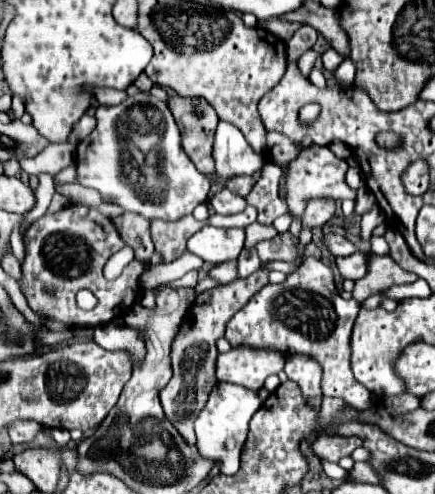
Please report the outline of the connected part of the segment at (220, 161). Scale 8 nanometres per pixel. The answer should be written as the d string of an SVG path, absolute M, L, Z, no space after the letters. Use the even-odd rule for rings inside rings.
M220 120L218 128L216 128L216 138L214 138L214 162L216 162L216 172L218 172L220 180L218 180L218 184L212 184L210 196L212 196L212 192L218 192L220 188L224 188L224 180L228 176L254 174L256 170L260 170L264 166L264 156L260 152L252 150L252 146L246 142L246 138L242 136L242 132L236 126Z

